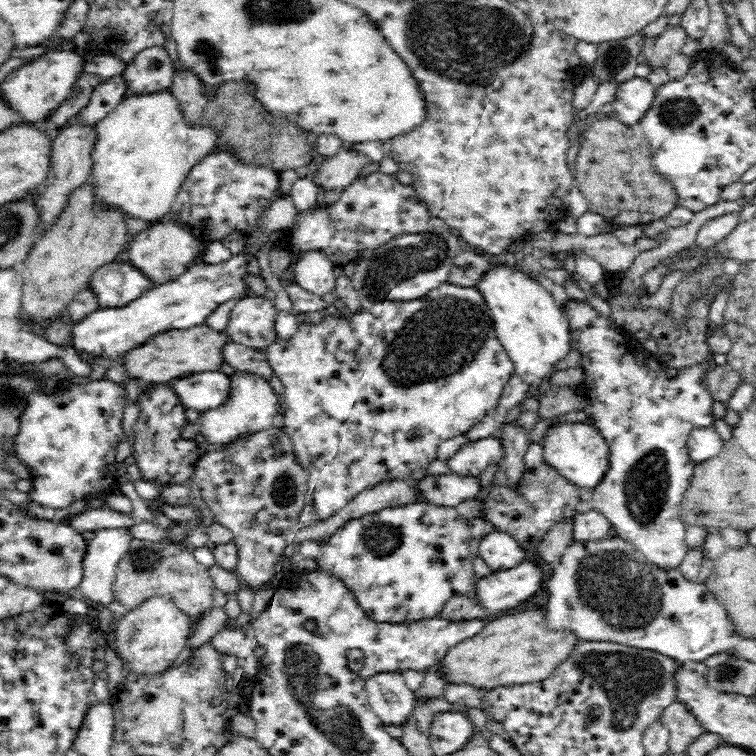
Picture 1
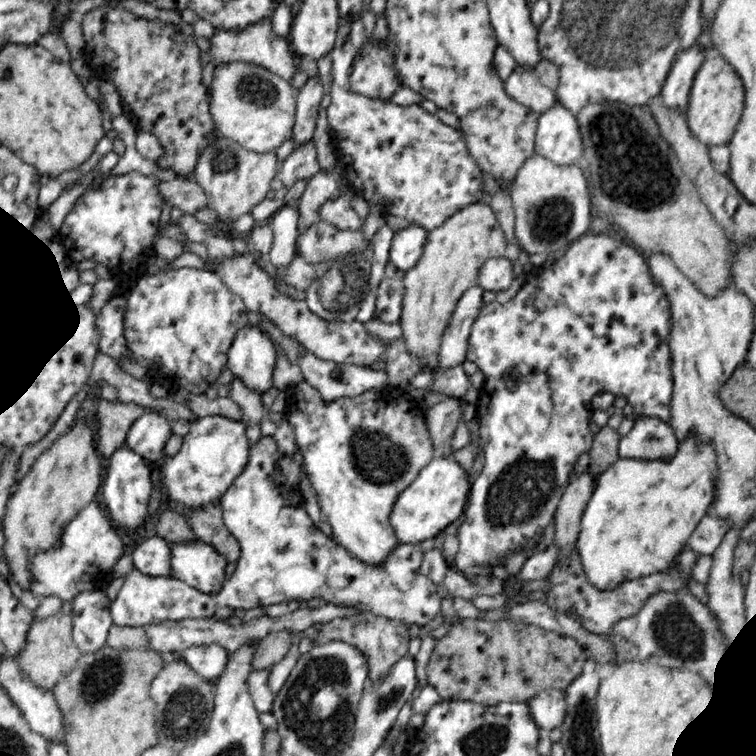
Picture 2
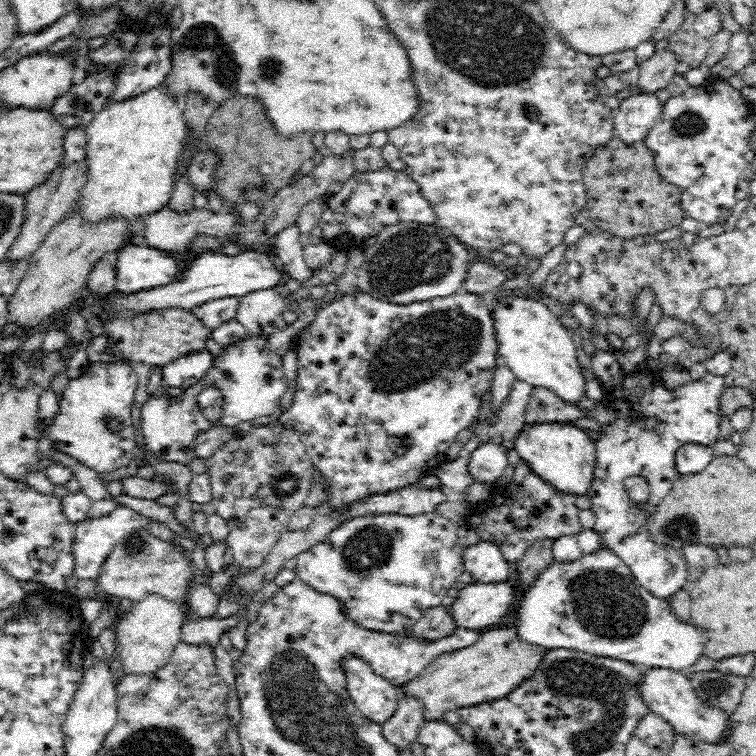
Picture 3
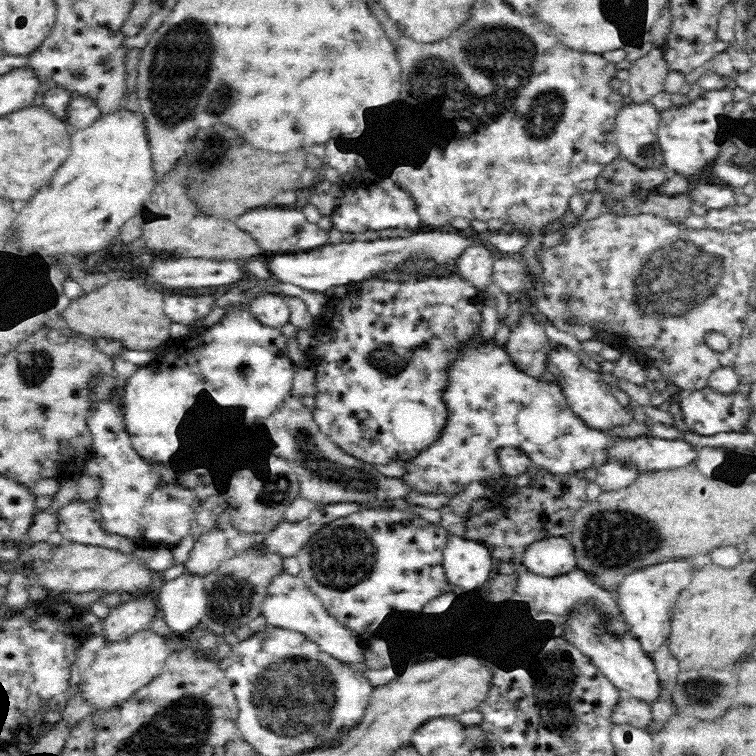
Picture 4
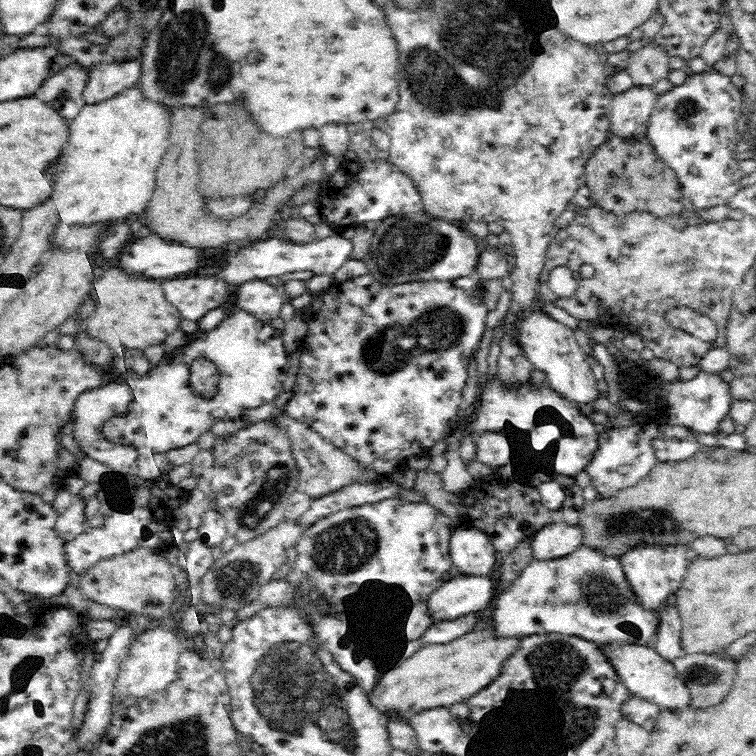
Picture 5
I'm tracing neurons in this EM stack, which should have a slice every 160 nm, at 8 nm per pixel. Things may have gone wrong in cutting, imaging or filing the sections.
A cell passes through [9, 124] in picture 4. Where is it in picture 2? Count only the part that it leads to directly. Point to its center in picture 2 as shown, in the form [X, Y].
[714, 105]

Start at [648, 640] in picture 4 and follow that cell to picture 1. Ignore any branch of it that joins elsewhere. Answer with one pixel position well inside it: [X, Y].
[646, 418]

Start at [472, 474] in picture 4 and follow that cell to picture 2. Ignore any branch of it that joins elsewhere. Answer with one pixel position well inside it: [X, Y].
[201, 566]

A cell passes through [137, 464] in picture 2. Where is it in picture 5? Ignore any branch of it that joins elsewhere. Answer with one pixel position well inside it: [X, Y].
[458, 595]

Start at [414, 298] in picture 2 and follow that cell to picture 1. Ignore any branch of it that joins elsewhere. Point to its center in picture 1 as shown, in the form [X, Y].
[166, 357]

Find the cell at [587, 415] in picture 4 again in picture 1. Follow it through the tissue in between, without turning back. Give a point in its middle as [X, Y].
[535, 332]

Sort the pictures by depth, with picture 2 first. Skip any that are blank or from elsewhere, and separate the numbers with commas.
2, 1, 3, 5, 4

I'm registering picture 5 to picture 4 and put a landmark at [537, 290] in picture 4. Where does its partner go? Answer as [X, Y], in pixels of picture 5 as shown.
[532, 279]

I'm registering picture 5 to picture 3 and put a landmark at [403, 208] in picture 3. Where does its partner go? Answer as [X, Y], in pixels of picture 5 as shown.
[398, 197]

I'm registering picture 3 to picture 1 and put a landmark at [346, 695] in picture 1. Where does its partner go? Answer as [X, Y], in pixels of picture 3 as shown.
[335, 703]

